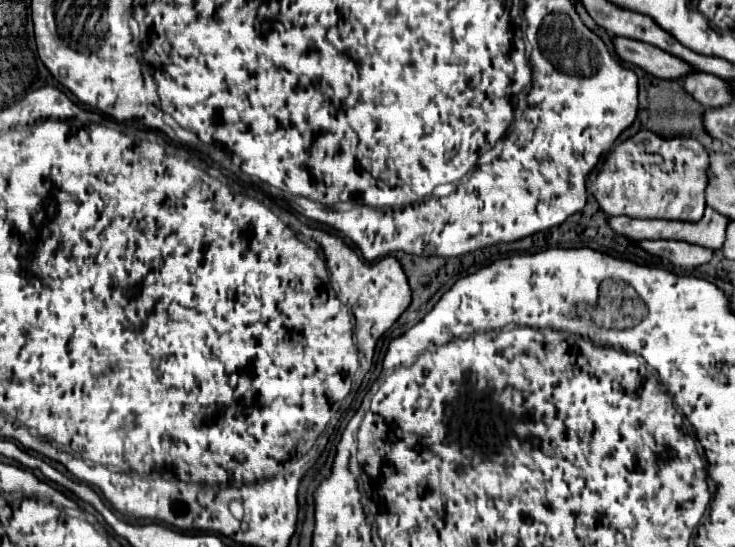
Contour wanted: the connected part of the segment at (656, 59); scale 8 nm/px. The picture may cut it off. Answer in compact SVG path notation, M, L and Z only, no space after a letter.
M614 38L614 48L616 48L616 54L624 62L636 64L656 78L680 80L686 74L696 72L690 64L684 64L684 60L680 60L652 44L644 44L644 42L630 40L630 38Z

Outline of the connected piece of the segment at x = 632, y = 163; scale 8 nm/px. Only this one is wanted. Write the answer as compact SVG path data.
M642 130L618 144L596 176L592 192L608 216L664 218L696 222L704 214L704 192L708 186L710 154L694 138L664 140L654 132Z

